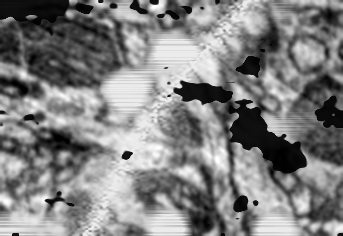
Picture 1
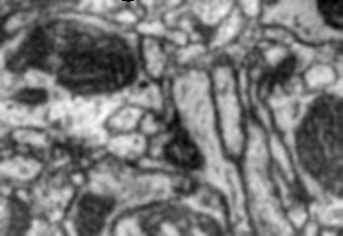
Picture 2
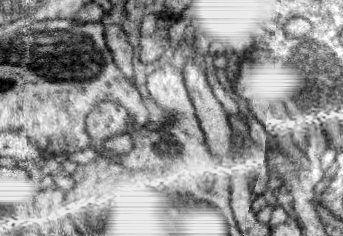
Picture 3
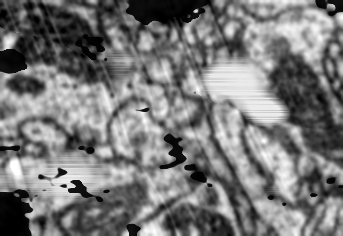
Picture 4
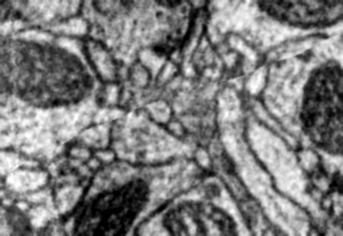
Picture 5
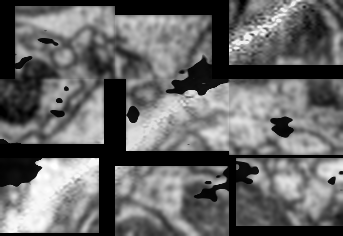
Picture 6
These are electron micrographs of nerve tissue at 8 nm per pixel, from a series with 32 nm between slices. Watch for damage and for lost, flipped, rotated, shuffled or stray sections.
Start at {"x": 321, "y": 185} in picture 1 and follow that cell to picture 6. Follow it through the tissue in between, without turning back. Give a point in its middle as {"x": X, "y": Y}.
{"x": 24, "y": 81}

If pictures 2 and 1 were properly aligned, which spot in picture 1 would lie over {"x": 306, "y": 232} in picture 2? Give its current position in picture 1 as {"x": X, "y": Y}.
{"x": 297, "y": 195}

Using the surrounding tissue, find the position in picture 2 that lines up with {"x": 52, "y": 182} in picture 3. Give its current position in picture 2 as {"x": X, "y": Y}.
{"x": 64, "y": 176}

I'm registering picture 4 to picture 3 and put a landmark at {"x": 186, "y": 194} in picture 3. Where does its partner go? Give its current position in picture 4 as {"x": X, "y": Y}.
{"x": 191, "y": 207}

